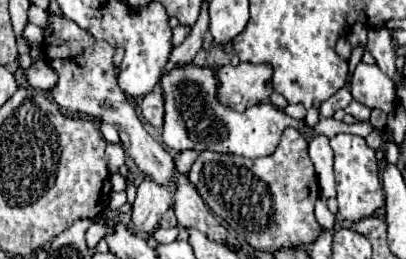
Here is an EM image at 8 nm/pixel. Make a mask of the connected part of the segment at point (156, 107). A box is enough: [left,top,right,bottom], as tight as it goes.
[142,86,164,128]

